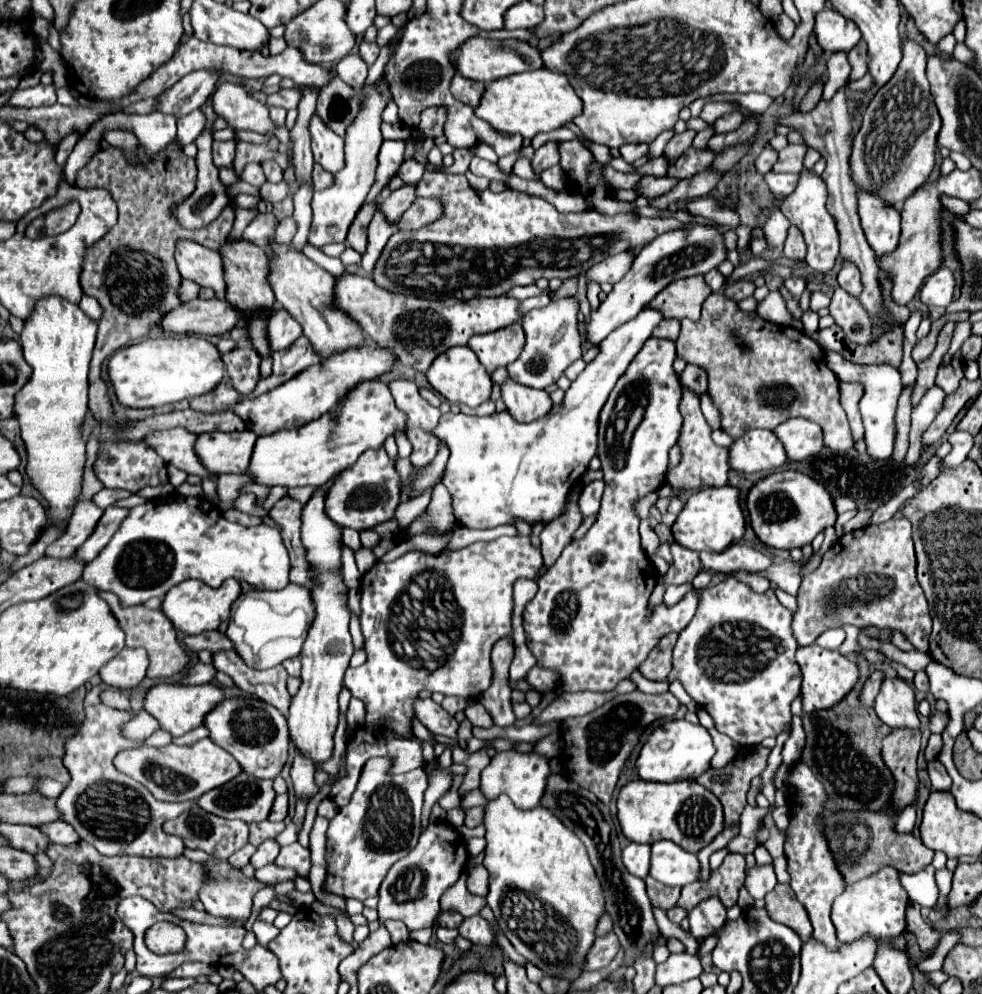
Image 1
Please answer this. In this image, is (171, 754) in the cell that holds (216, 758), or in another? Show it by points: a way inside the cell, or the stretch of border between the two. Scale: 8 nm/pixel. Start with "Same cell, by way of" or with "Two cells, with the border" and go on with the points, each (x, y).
Same cell, by way of (194, 756)

